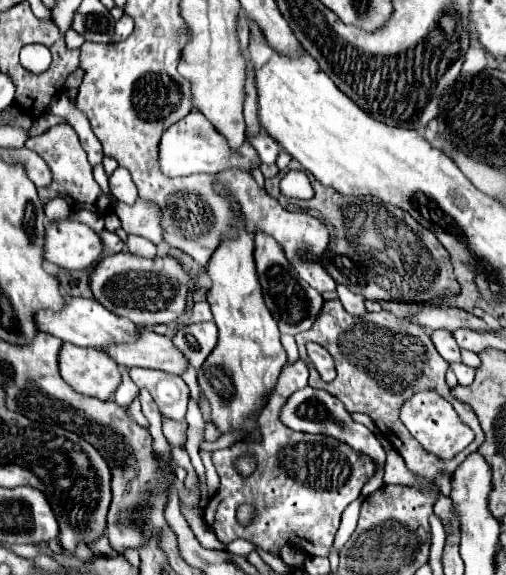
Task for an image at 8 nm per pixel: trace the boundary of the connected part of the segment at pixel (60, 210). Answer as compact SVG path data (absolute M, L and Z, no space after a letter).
M60 196L54 198L54 200L50 200L50 202L46 202L44 210L46 210L46 216L48 216L50 222L66 220L70 216L70 208L68 208L68 204Z

